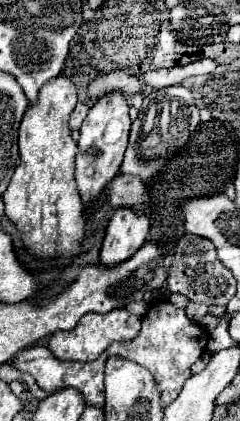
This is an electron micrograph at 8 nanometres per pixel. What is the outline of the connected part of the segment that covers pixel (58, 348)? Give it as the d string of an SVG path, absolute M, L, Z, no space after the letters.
M113 308L107 314L85 314L79 324L71 332L55 332L49 340L49 350L59 360L75 360L75 362L93 362L99 358L113 342L119 340L131 340L141 330L141 318L135 314L129 314L125 308Z

